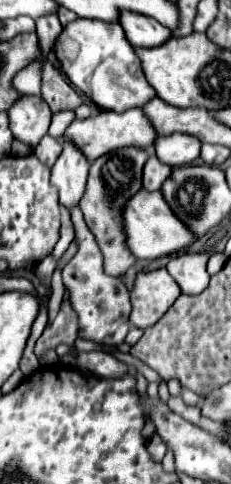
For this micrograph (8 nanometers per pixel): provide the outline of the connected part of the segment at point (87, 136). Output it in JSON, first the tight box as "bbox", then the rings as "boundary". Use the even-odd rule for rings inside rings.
{"bbox":[62,109,156,163],"boundary":[[[126,109],[122,113],[114,111],[100,111],[94,117],[86,119],[74,119],[70,127],[62,135],[64,141],[72,143],[76,149],[84,153],[84,157],[92,163],[94,159],[102,157],[102,153],[110,153],[110,149],[120,149],[126,145],[138,145],[138,147],[150,147],[156,139],[154,129],[150,129],[150,123],[146,121],[146,115],[140,109]]]}

